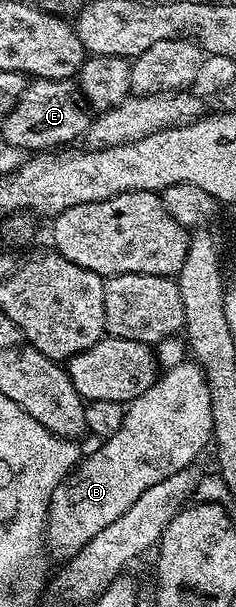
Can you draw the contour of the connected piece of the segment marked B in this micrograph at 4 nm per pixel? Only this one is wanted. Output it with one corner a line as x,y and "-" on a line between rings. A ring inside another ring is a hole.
186,360
172,370
166,370
156,377
155,383
141,396
126,403
121,428
113,432
113,436
98,443
99,447
91,455
84,457
79,465
68,474
53,492
51,503
47,509
47,533
45,546
60,560
68,560
85,547
93,536
101,529
117,520
117,516
125,516
133,504
137,504
137,496
153,484
161,484
165,476
173,476
173,472
181,472
192,465
191,462
203,449
208,449
213,438
211,429
211,393
201,367
194,361

